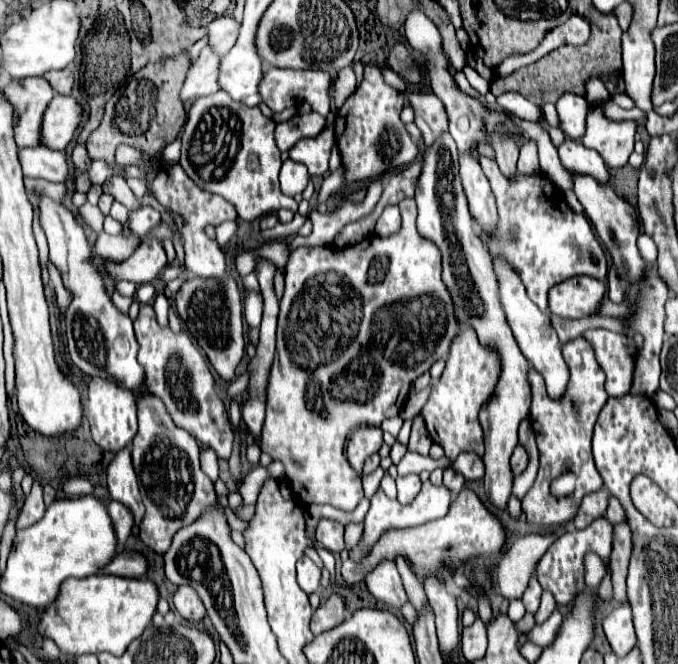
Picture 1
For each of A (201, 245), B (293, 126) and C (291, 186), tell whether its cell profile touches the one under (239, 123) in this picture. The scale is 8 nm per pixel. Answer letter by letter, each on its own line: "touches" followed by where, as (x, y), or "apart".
A: touches (208, 191)
B: touches (275, 139)
C: touches (279, 184)

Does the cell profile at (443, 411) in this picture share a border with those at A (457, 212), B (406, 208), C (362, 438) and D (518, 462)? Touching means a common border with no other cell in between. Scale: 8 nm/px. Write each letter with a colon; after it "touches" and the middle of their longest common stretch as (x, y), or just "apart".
A: touches (493, 388)
B: touches (452, 341)
C: apart
D: apart

